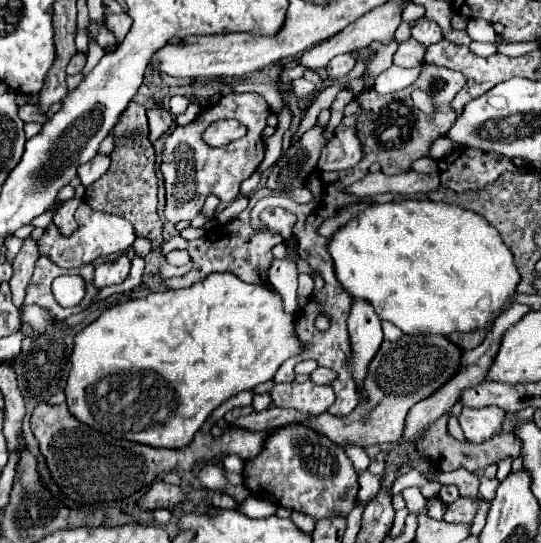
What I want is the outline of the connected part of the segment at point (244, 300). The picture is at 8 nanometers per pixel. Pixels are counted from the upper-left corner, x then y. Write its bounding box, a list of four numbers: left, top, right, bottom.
[65,272,303,448]

